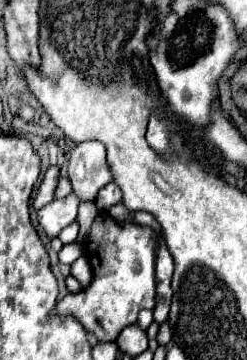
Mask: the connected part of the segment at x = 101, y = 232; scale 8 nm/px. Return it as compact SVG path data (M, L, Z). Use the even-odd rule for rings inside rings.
M99 215L89 233L85 257L89 257L93 267L91 285L75 295L69 293L63 297L55 313L77 319L99 341L115 341L127 325L137 323L141 309L155 307L155 233L147 227L133 223L121 225L107 215Z

